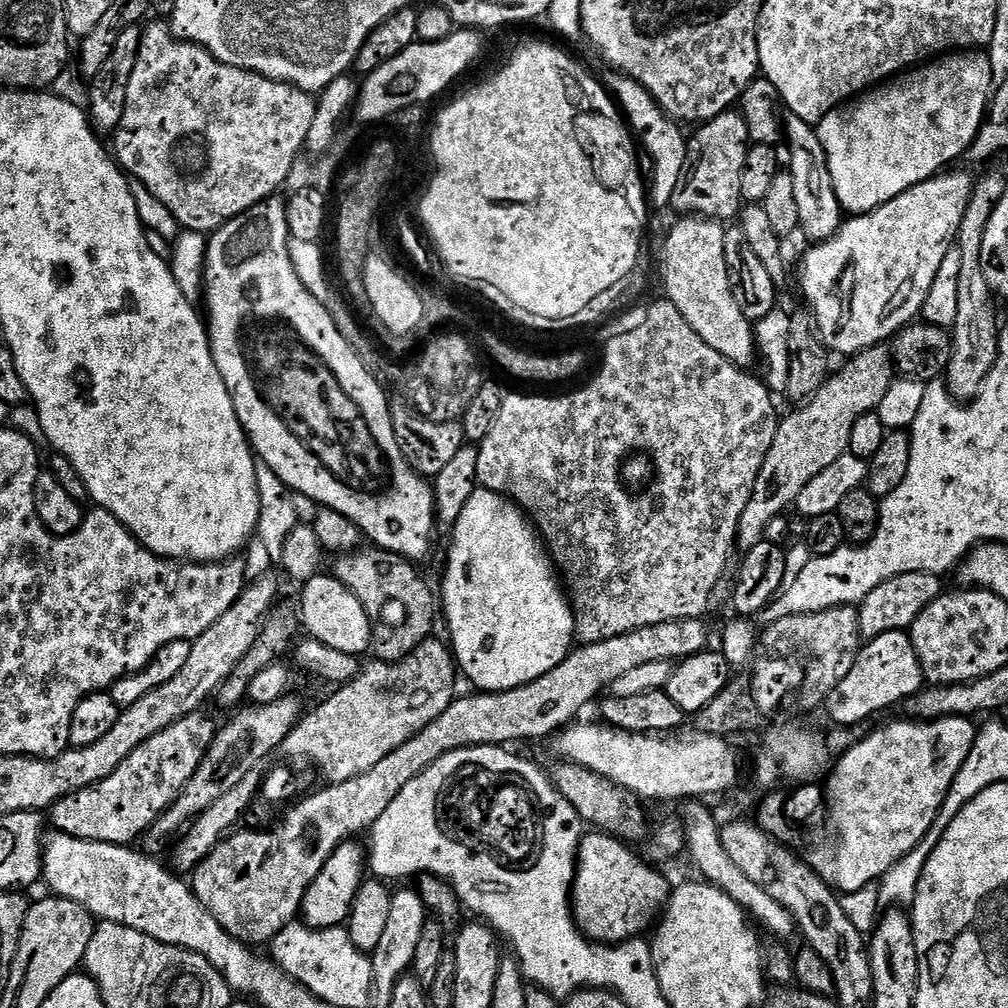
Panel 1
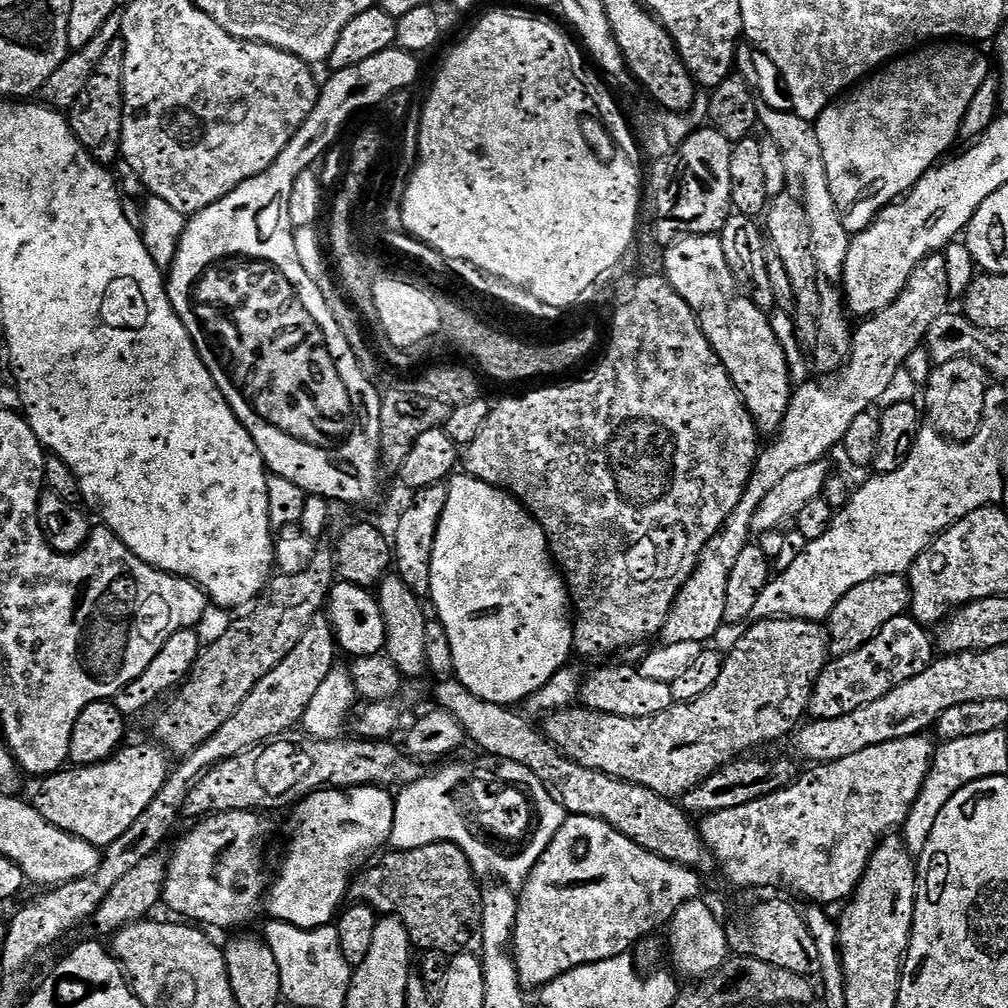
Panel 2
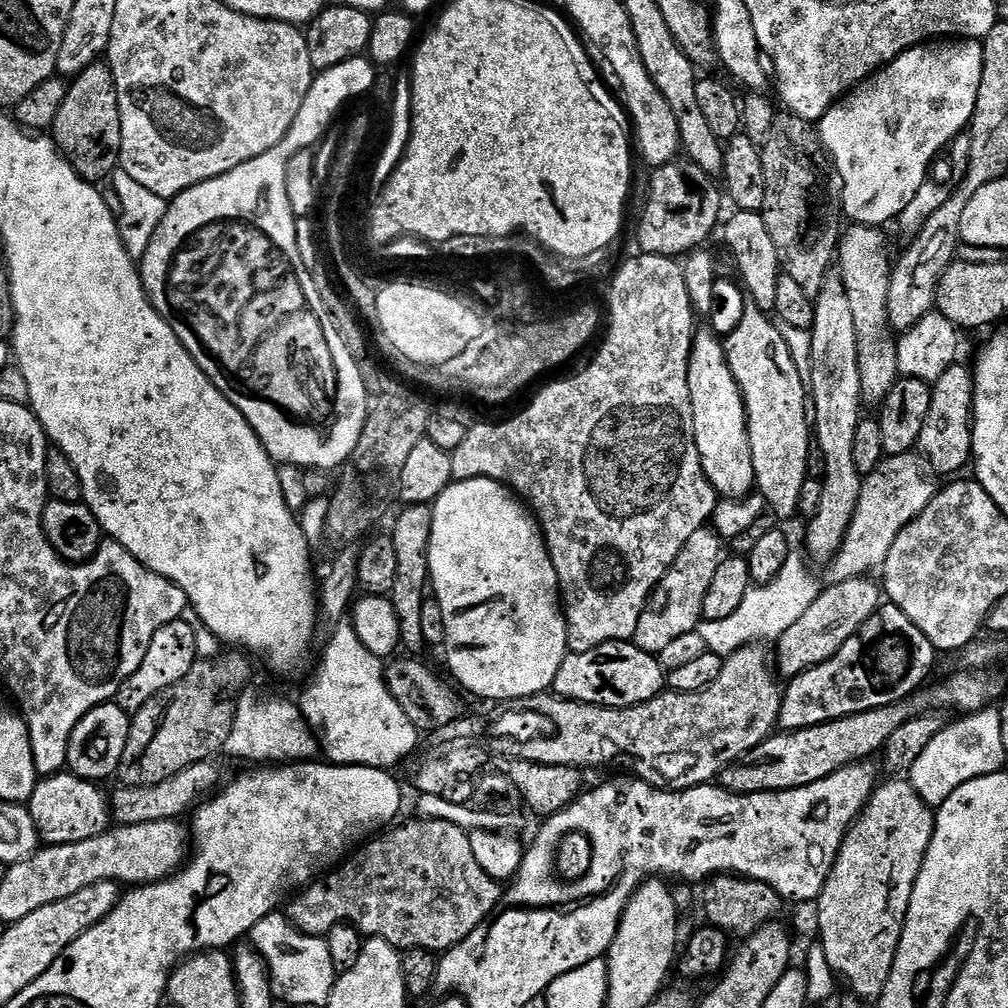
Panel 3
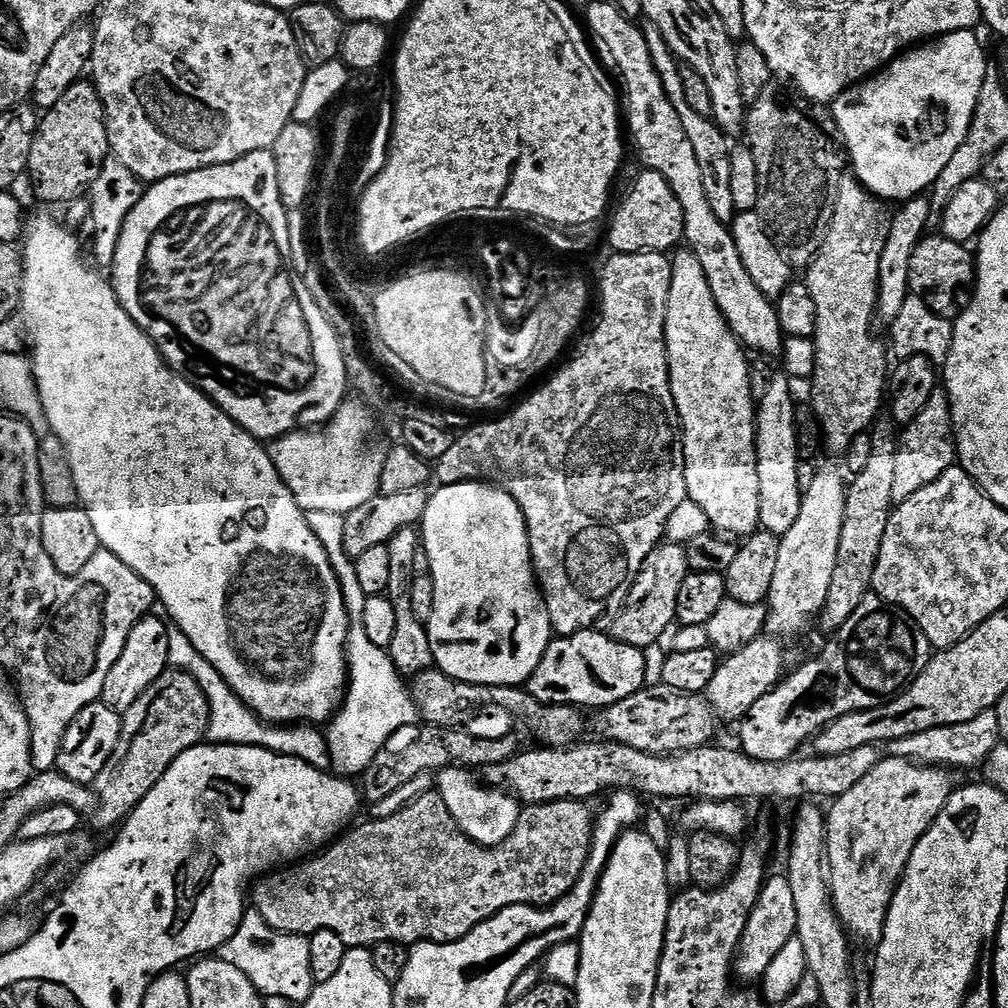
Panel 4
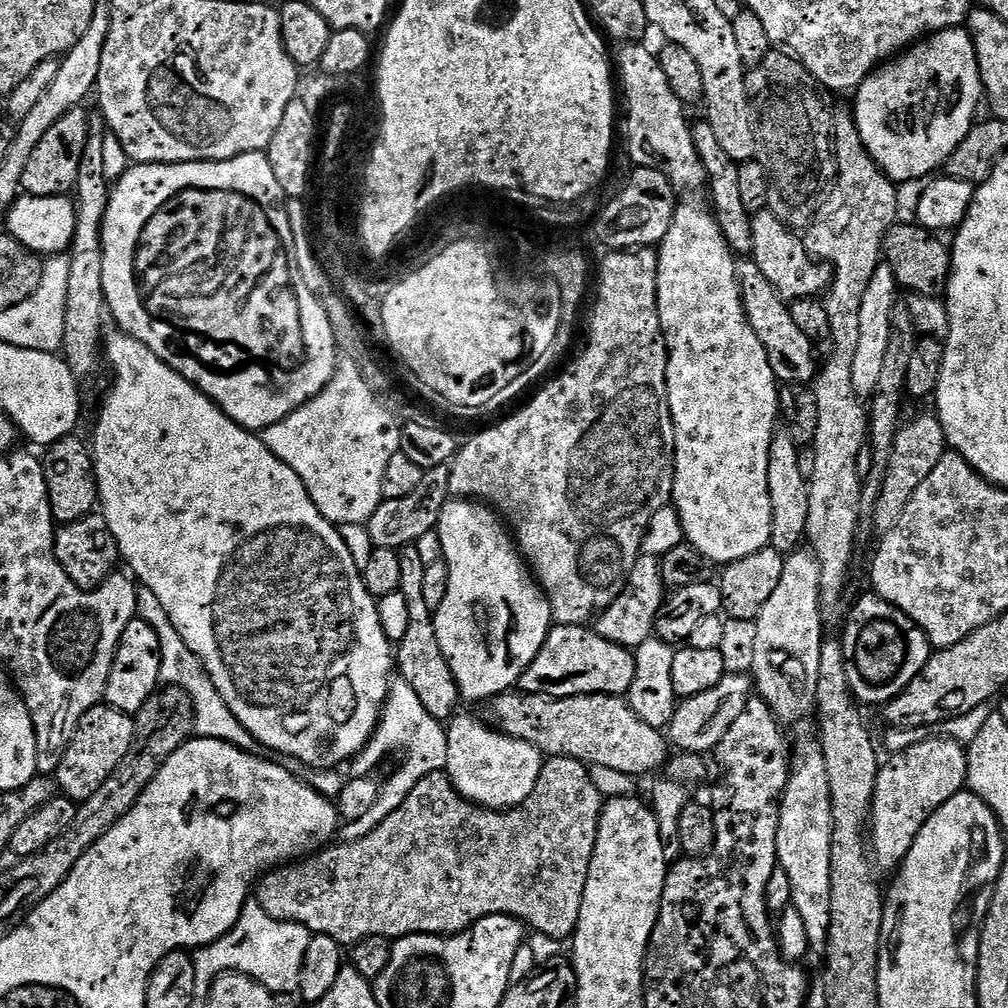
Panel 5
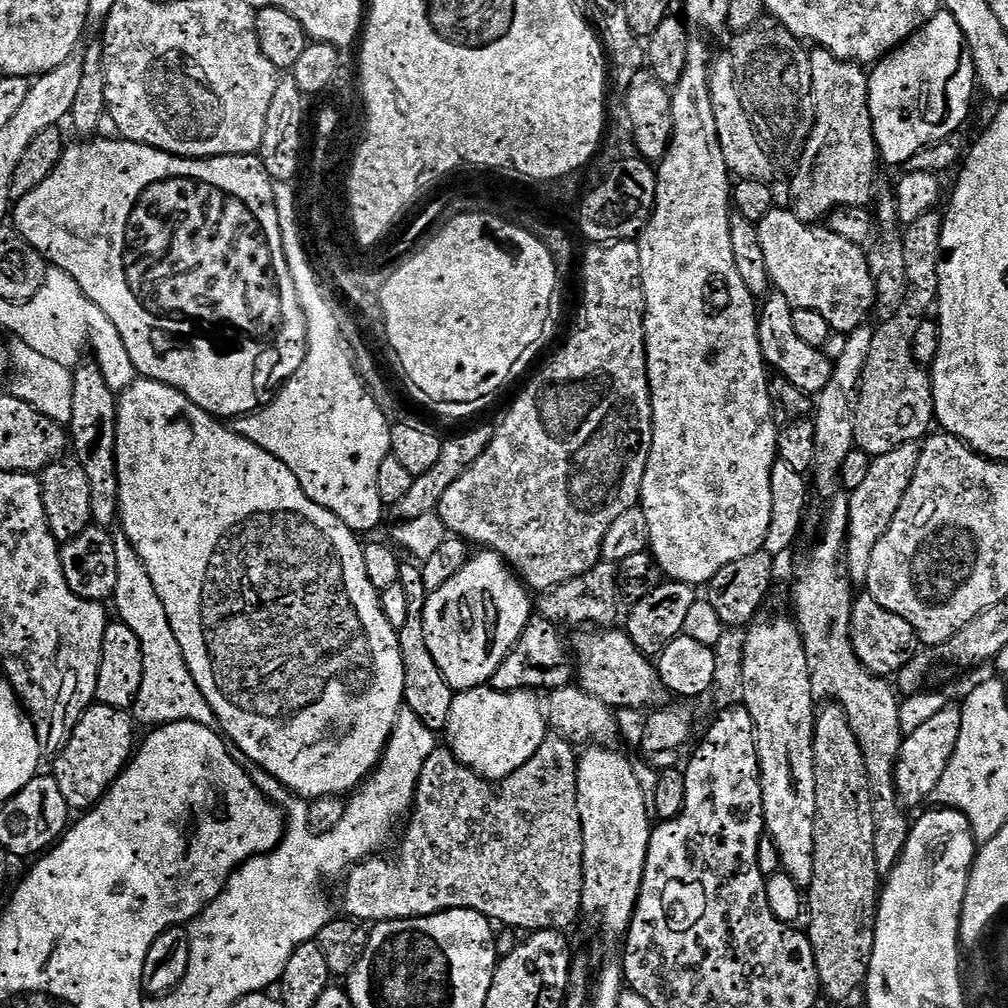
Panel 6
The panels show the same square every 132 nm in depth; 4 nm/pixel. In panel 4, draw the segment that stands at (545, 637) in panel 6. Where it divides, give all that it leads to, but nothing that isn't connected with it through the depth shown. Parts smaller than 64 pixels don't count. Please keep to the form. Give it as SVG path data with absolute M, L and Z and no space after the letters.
M589 630L574 636L553 639L538 670L526 685L528 691L543 704L571 704L584 710L589 710L588 708L603 710L609 708L611 704L617 704L638 694L649 679L643 651L629 644L622 644L611 635L608 636L603 636L600 630Z

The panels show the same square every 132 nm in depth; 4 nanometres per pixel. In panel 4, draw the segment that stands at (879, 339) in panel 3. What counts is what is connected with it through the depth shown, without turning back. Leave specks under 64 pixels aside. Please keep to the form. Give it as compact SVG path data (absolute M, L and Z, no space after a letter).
M855 178L845 179L838 190L838 202L834 210L834 218L828 227L828 234L826 242L822 246L822 250L818 253L811 264L806 269L806 283L810 290L810 295L814 297L814 306L818 306L818 326L816 327L816 335L814 337L816 346L816 369L814 370L810 385L812 385L812 396L816 399L816 416L820 419L820 424L824 427L824 440L828 443L828 448L832 452L840 452L840 454L847 453L851 443L854 442L856 436L867 433L869 429L876 423L878 417L881 415L880 407L885 407L886 393L888 390L888 382L890 379L890 352L878 337L872 333L872 323L877 323L878 313L876 310L876 303L878 302L878 268L882 266L882 250L886 250L886 238L890 234L890 226L892 225L892 216L887 212L885 201L881 200L879 196L872 195L859 180Z

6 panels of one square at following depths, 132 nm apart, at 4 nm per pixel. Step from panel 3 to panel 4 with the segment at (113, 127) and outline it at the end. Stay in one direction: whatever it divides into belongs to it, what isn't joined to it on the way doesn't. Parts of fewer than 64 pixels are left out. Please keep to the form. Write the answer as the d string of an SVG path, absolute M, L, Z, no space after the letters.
M85 78L66 90L58 106L43 113L34 147L30 149L27 175L32 176L42 199L52 204L68 204L91 193L109 157L108 115L95 84Z

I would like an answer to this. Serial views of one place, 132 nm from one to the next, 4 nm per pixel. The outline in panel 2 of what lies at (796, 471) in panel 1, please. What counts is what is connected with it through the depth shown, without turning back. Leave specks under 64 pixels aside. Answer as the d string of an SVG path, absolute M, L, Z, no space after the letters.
M933 254L926 257L917 266L914 274L910 276L902 294L886 310L882 310L877 316L869 316L863 321L864 324L855 329L852 334L852 353L849 354L848 362L839 373L838 378L833 379L833 384L814 384L807 382L799 385L793 391L792 402L788 407L786 418L779 432L775 433L772 445L765 447L761 455L756 458L756 466L749 480L747 488L744 489L744 496L738 502L738 506L724 521L720 531L704 545L700 561L696 564L696 569L688 576L688 581L679 585L676 593L676 600L672 603L670 614L666 618L662 629L663 643L673 644L674 642L698 642L701 646L715 641L718 630L724 622L726 614L726 588L730 586L730 572L734 570L734 564L738 562L738 556L748 543L752 532L752 515L760 508L760 503L764 499L775 493L776 487L782 478L785 478L791 471L798 470L800 467L810 466L825 459L826 454L831 448L839 449L844 442L844 436L850 430L851 423L859 415L875 409L875 404L879 400L883 401L887 390L894 379L894 374L905 367L910 354L921 347L927 341L930 326L938 322L944 313L949 311L950 295L947 284L947 258L944 254Z

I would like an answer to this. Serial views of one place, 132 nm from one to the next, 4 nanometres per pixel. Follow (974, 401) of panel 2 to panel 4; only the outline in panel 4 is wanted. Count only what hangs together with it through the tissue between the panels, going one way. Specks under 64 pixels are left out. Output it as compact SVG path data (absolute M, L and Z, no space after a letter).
M938 386L934 394L930 394L930 402L926 402L922 414L918 414L918 418L914 418L914 422L903 429L899 445L893 505L906 502L906 498L914 498L922 486L938 482L938 478L942 478L942 474L946 474L946 470L957 463L956 433L952 430L952 403L943 387Z

